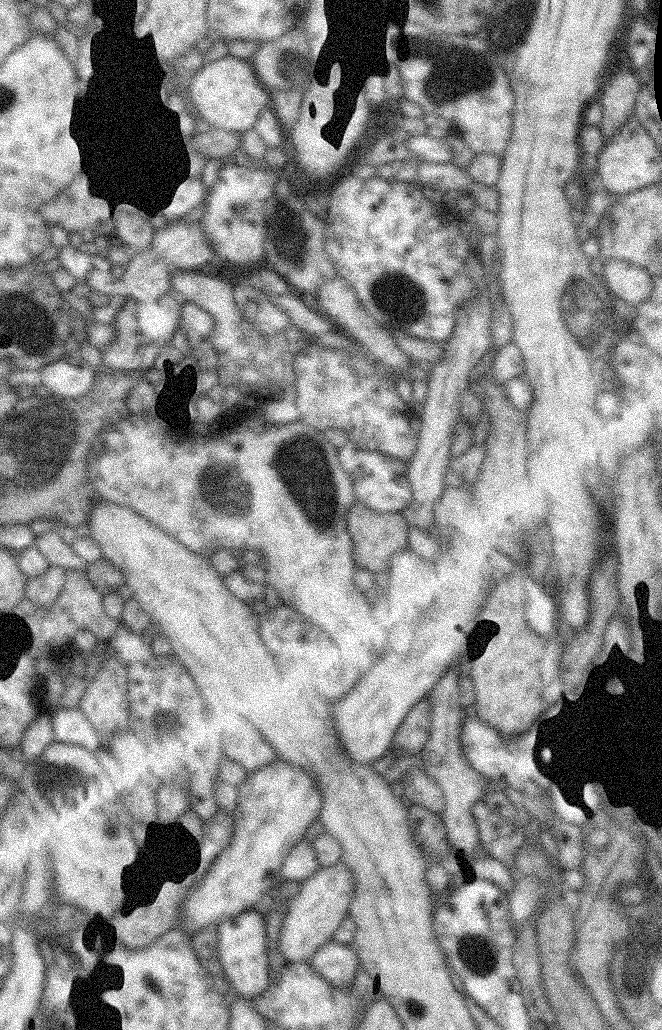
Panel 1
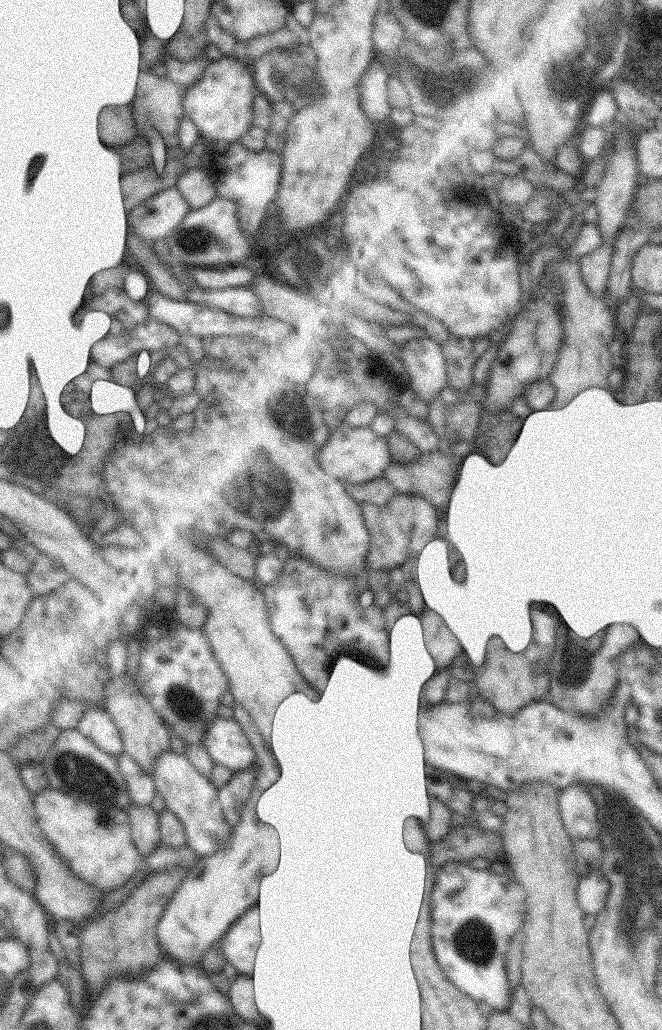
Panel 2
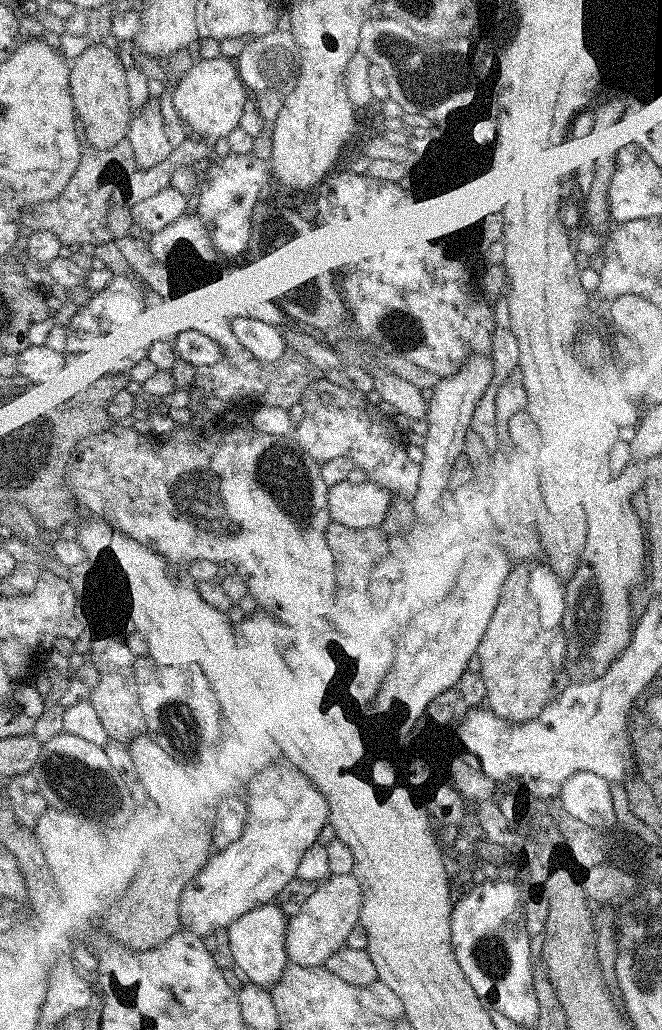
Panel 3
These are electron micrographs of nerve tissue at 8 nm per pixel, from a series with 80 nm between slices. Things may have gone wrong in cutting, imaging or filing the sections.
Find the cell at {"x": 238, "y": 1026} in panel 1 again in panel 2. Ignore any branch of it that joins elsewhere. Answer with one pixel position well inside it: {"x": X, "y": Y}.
{"x": 249, "y": 996}

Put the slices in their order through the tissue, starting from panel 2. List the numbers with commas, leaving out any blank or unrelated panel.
2, 3, 1

